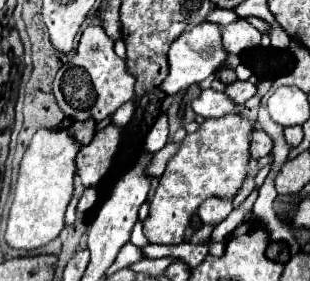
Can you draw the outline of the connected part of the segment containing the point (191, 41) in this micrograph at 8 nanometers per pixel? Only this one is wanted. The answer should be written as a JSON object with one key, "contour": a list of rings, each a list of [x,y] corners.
{"contour":[[[209,22],[195,26],[193,30],[181,34],[181,38],[177,38],[177,42],[173,42],[167,58],[169,58],[169,74],[167,74],[165,82],[161,82],[161,92],[177,94],[191,84],[203,82],[207,76],[215,74],[221,68],[221,64],[225,64],[225,50],[221,46],[221,28],[217,24],[209,24]]]}

